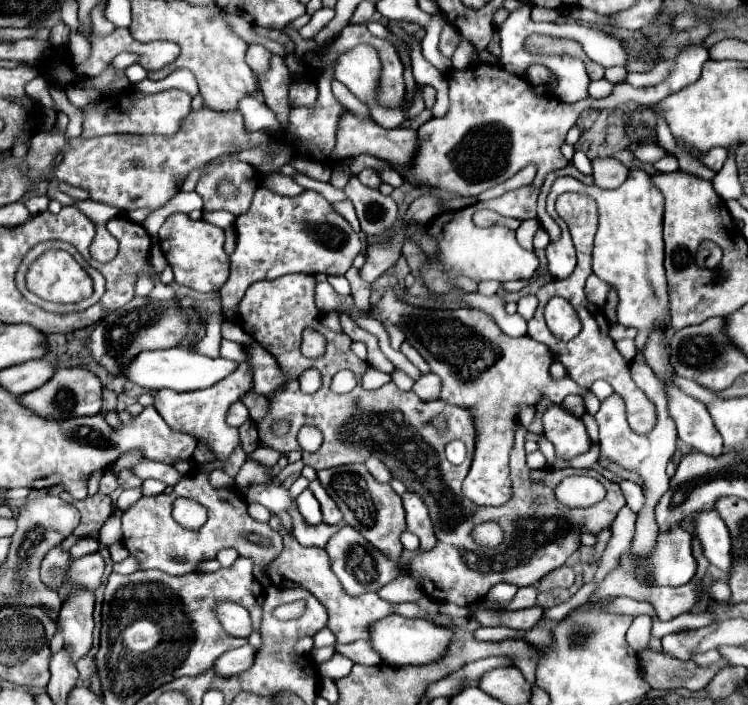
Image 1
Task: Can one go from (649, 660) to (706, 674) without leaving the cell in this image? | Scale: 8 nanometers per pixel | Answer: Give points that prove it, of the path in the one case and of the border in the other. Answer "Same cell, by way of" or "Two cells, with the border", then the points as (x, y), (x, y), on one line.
Same cell, by way of (677, 670)

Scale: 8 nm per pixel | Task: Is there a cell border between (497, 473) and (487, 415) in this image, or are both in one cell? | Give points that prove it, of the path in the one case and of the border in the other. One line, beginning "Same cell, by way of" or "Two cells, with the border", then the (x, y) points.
Same cell, by way of (498, 441)

